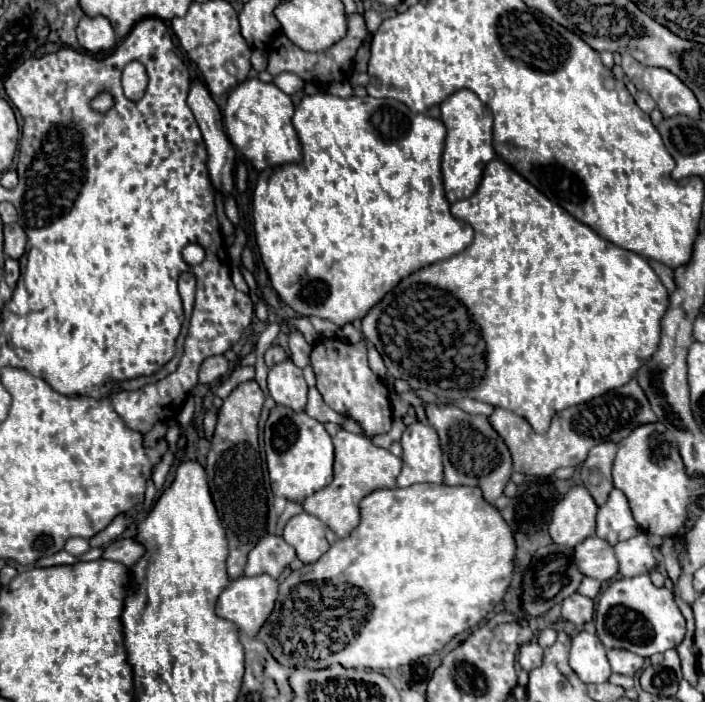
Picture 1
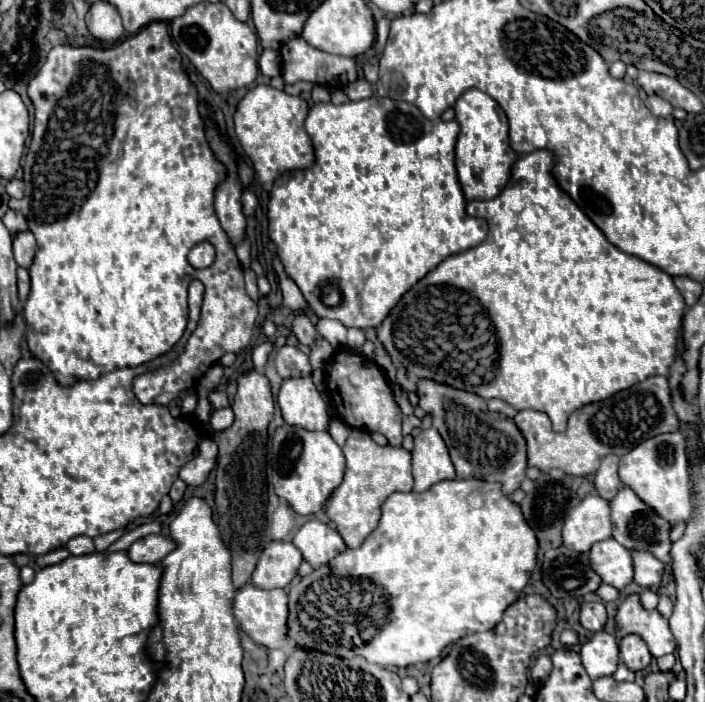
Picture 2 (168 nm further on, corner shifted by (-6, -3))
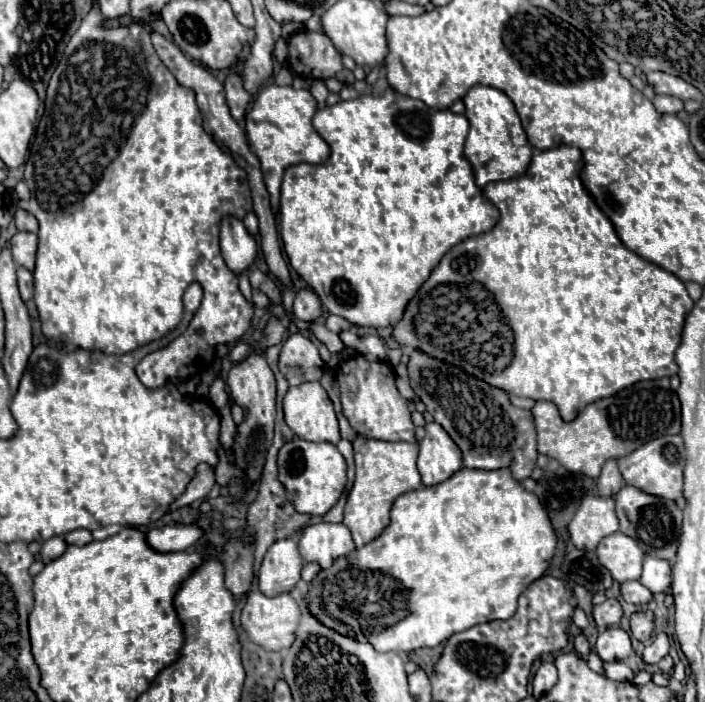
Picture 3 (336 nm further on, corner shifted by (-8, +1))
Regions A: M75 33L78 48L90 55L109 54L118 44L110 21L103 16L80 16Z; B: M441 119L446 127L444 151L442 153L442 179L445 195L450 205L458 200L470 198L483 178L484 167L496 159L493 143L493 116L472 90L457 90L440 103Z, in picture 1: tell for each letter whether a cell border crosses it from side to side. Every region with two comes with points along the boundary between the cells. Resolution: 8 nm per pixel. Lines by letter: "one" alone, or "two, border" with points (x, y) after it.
A: one
B: one

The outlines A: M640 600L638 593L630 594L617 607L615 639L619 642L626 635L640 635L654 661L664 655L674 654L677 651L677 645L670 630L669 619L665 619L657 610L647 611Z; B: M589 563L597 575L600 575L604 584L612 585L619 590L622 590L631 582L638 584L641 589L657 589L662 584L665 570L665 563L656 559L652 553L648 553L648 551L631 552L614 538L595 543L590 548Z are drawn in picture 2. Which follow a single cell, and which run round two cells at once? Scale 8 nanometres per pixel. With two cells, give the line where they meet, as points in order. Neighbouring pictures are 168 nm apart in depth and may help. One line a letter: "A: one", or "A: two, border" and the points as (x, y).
A: one
B: two, border (631, 552), (632, 567), (633, 581)

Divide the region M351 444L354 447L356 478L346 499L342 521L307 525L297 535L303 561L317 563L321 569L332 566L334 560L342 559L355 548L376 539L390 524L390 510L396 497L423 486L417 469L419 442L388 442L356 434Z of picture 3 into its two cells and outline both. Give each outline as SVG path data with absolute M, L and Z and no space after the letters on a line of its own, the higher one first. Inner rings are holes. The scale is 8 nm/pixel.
M356 434L351 444L356 478L346 499L342 522L350 530L355 548L361 548L390 524L390 510L396 497L423 486L417 469L419 442L388 442Z
M326 522L307 525L297 535L299 553L305 562L317 563L321 569L332 566L334 560L355 549L350 530L343 522Z

